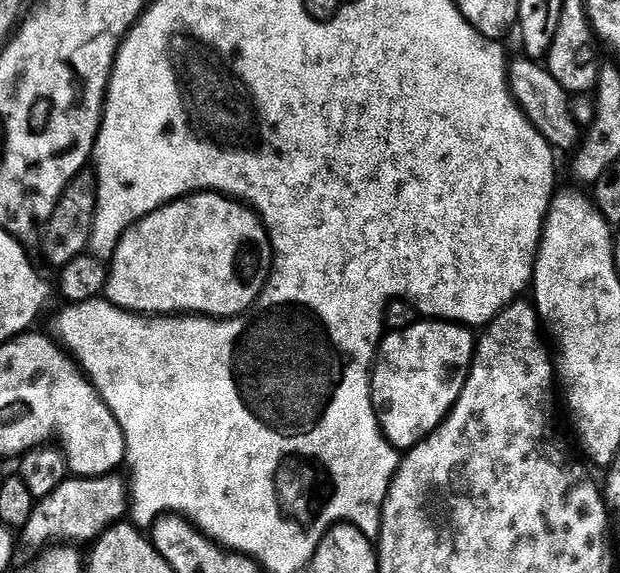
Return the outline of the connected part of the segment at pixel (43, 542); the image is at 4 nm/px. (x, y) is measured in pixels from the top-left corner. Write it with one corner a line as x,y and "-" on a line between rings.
119,474
68,478
53,494
36,503
29,522
21,529
21,540
23,536
24,542
34,550
46,549
52,542
91,542
112,524
120,523
128,512
129,484

